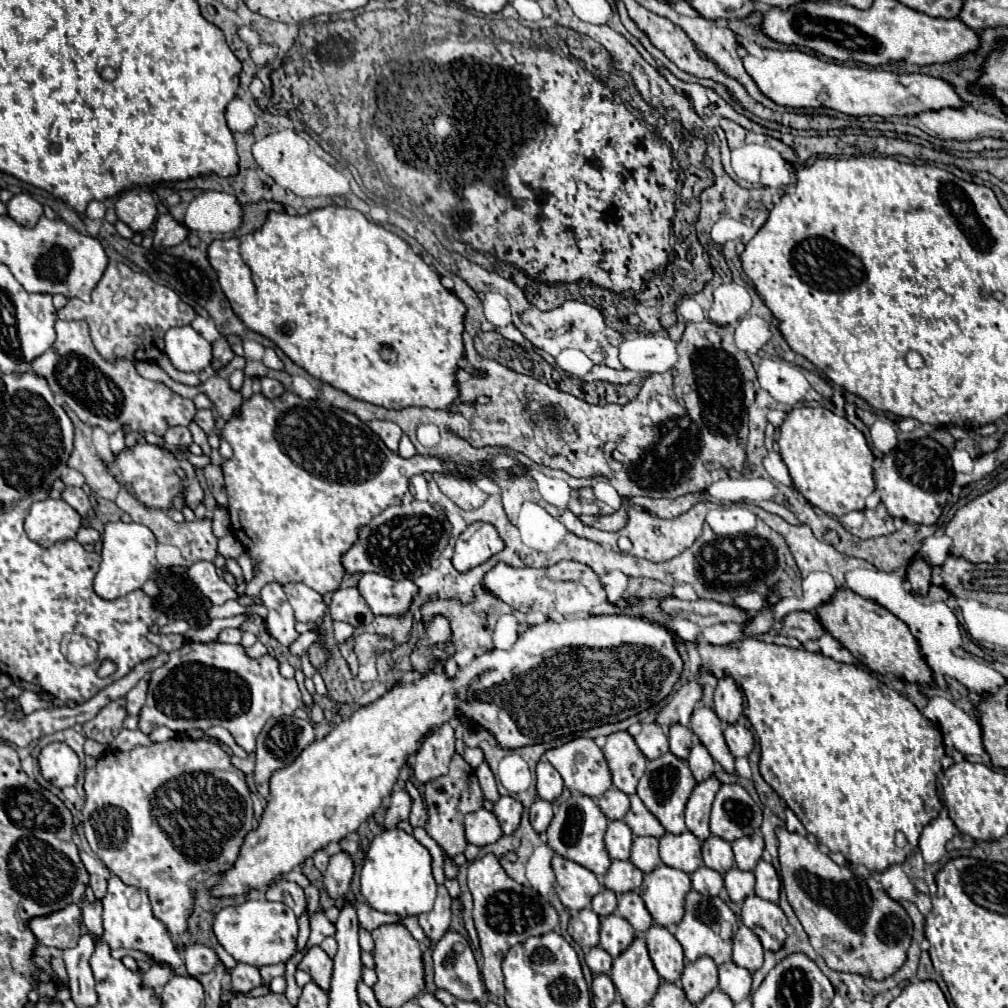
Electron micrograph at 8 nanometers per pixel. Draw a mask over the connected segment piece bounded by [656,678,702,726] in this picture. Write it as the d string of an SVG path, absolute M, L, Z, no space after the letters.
M690 678L688 684L684 684L678 692L674 692L670 696L670 700L664 704L664 708L658 712L656 724L660 724L660 726L672 726L672 724L688 726L690 714L696 708L700 694L702 694L700 684L694 678Z

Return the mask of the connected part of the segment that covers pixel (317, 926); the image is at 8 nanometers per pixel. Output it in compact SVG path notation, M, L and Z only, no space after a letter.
M314 912L310 916L310 928L312 928L310 944L320 944L326 936L332 936L336 932L334 924L324 916L324 912Z

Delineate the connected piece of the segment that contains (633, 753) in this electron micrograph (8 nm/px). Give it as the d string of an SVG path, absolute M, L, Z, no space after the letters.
M628 732L610 734L604 746L604 758L608 762L614 788L628 796L634 794L636 784L646 770L646 758L640 754L634 738Z

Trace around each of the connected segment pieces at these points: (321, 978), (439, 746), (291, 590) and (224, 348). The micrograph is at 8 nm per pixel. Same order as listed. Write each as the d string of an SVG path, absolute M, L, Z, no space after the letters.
M312 946L304 954L304 958L298 962L298 970L308 972L322 990L328 990L328 978L332 976L332 960L320 946Z
M450 724L440 726L430 736L424 738L416 760L412 764L414 778L420 784L426 784L430 780L436 780L444 774L448 774L448 764L454 754L454 728Z
M286 584L284 592L288 592L288 602L294 608L298 622L322 620L326 608L328 608L322 594L314 592L306 584Z
M220 338L220 340L216 340L214 344L212 344L212 362L210 362L210 366L214 368L214 372L218 374L232 358L234 358L234 352L230 350L230 346L228 346L228 342L226 342L226 338Z

